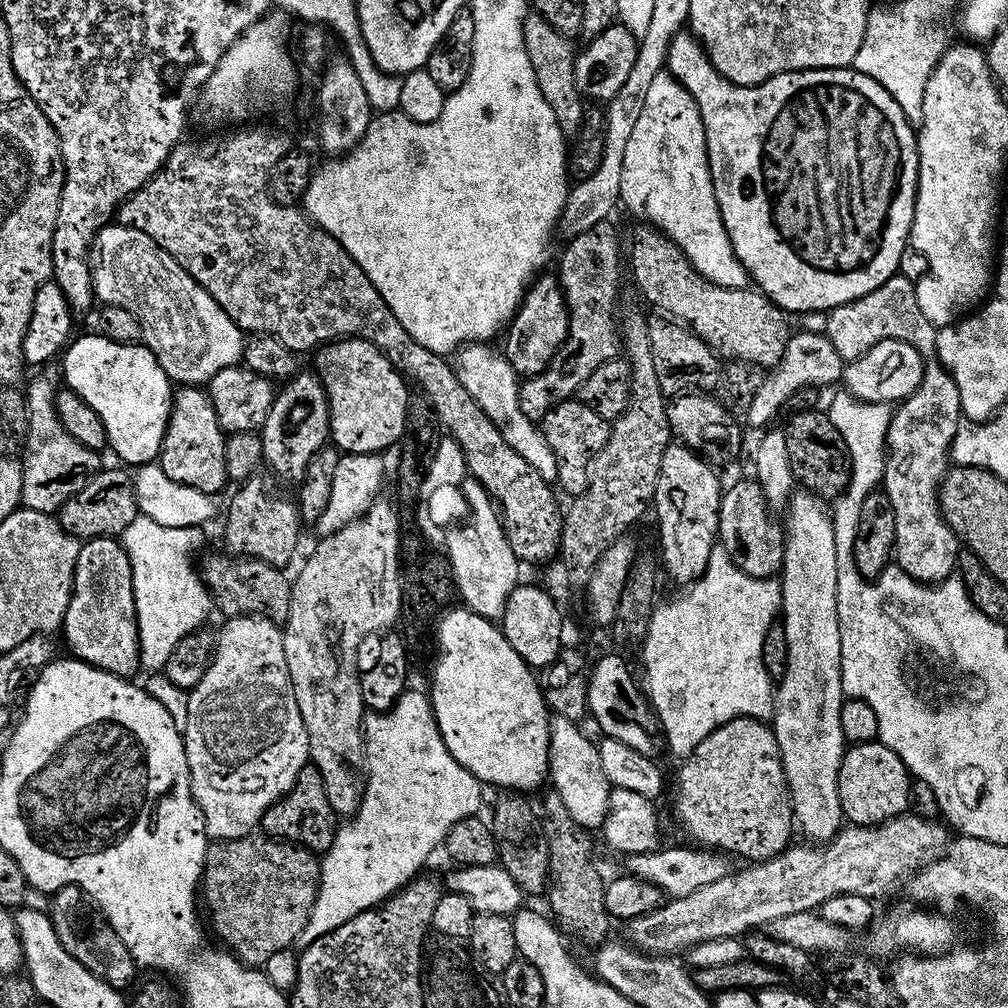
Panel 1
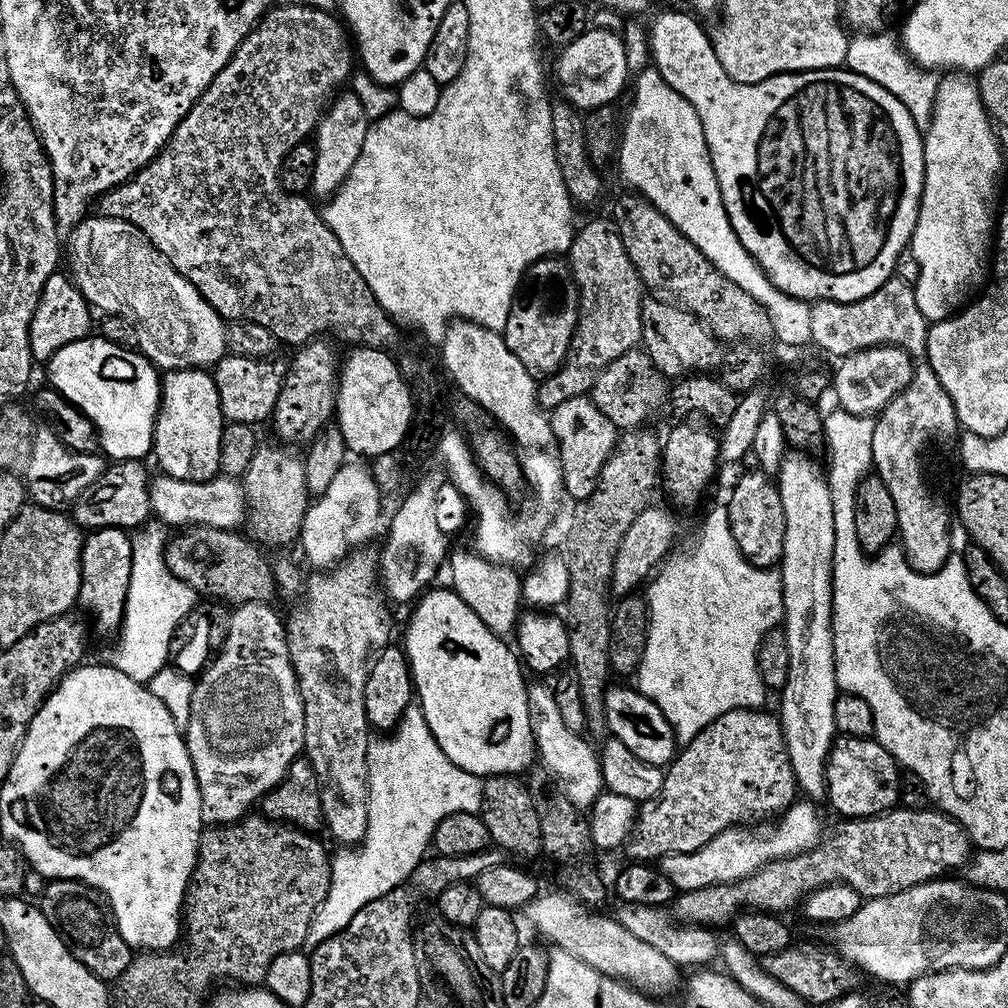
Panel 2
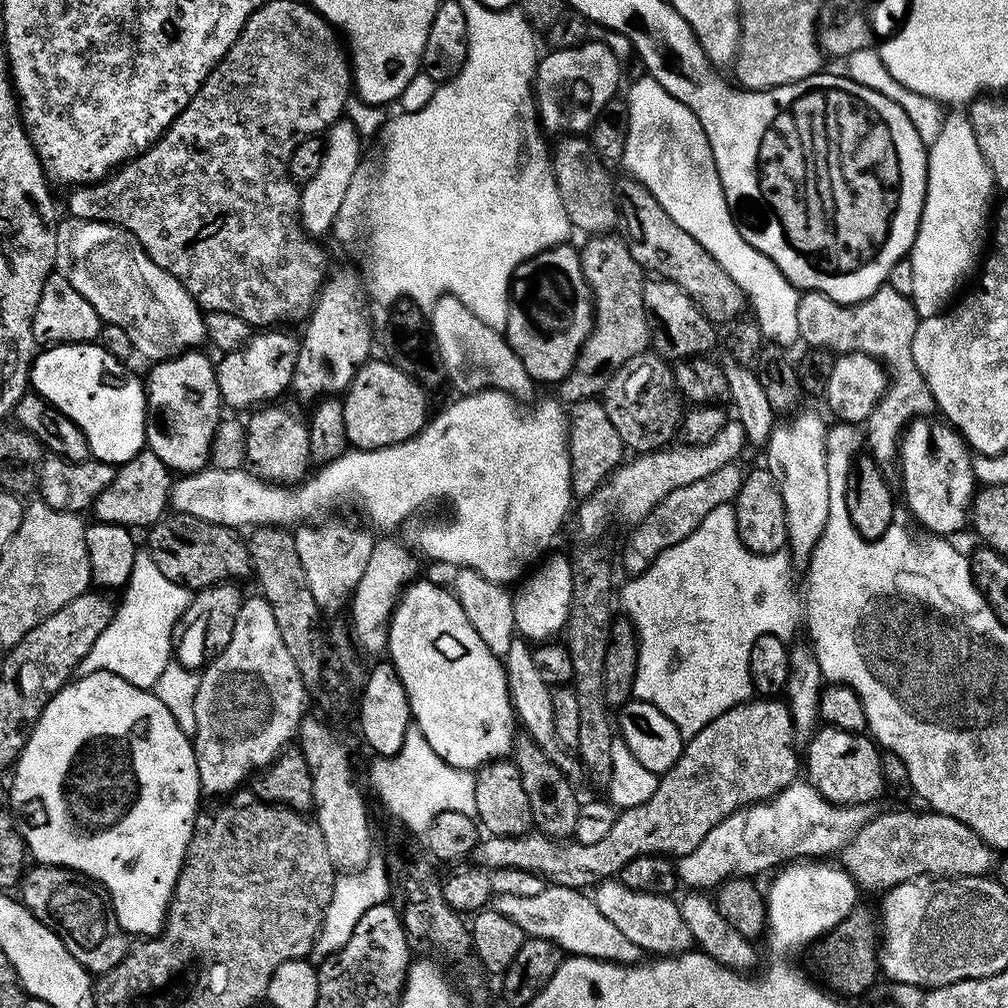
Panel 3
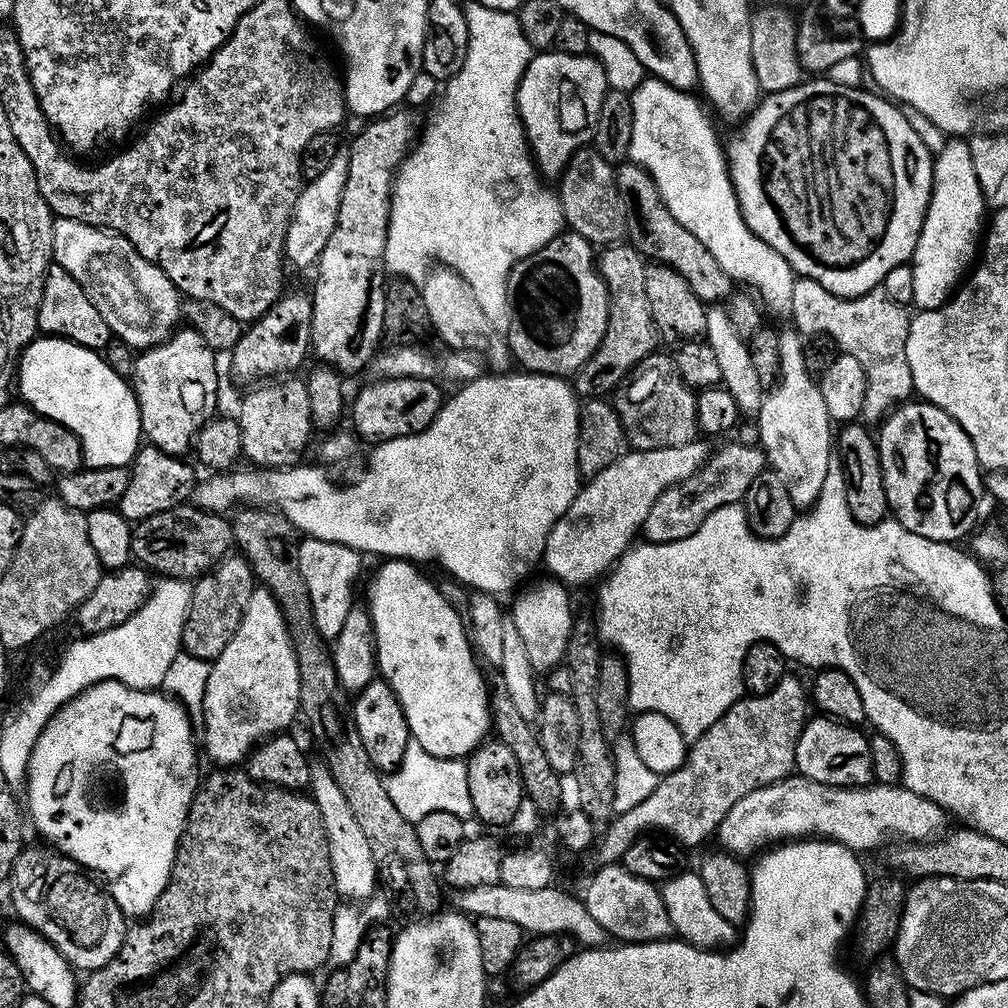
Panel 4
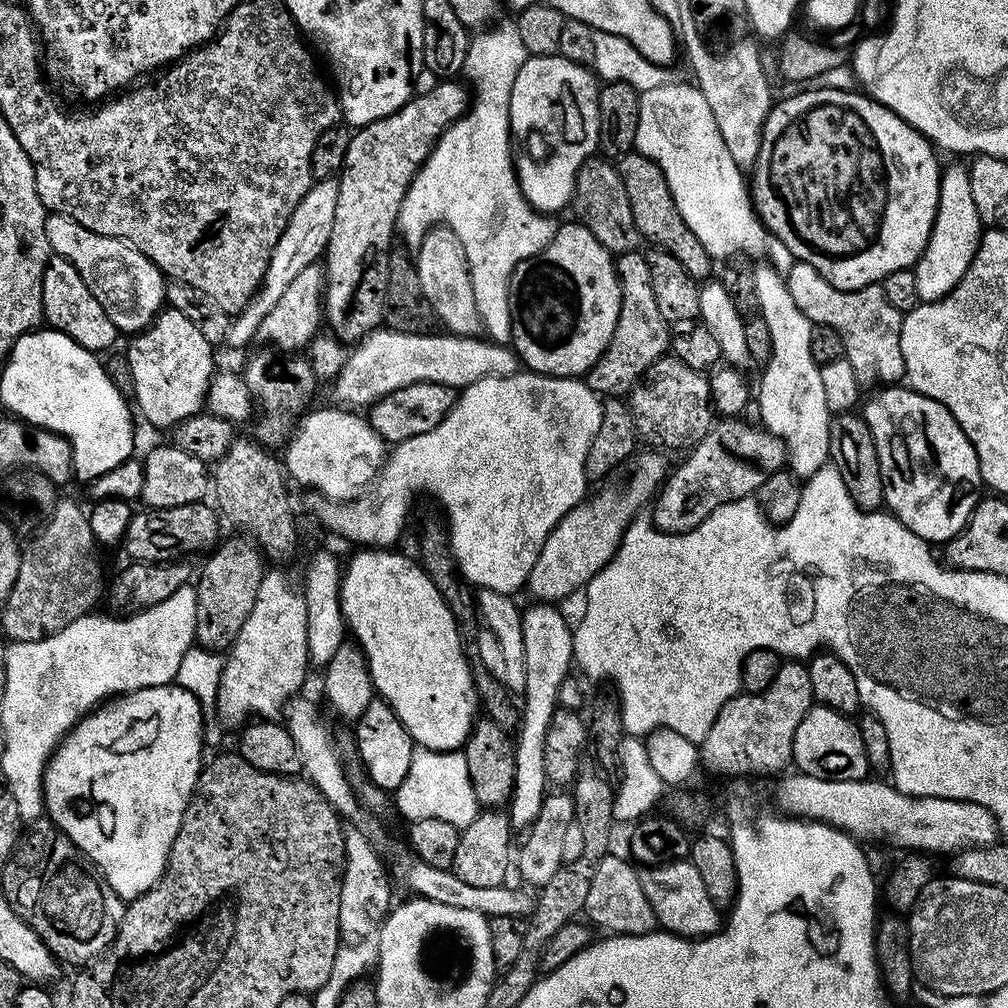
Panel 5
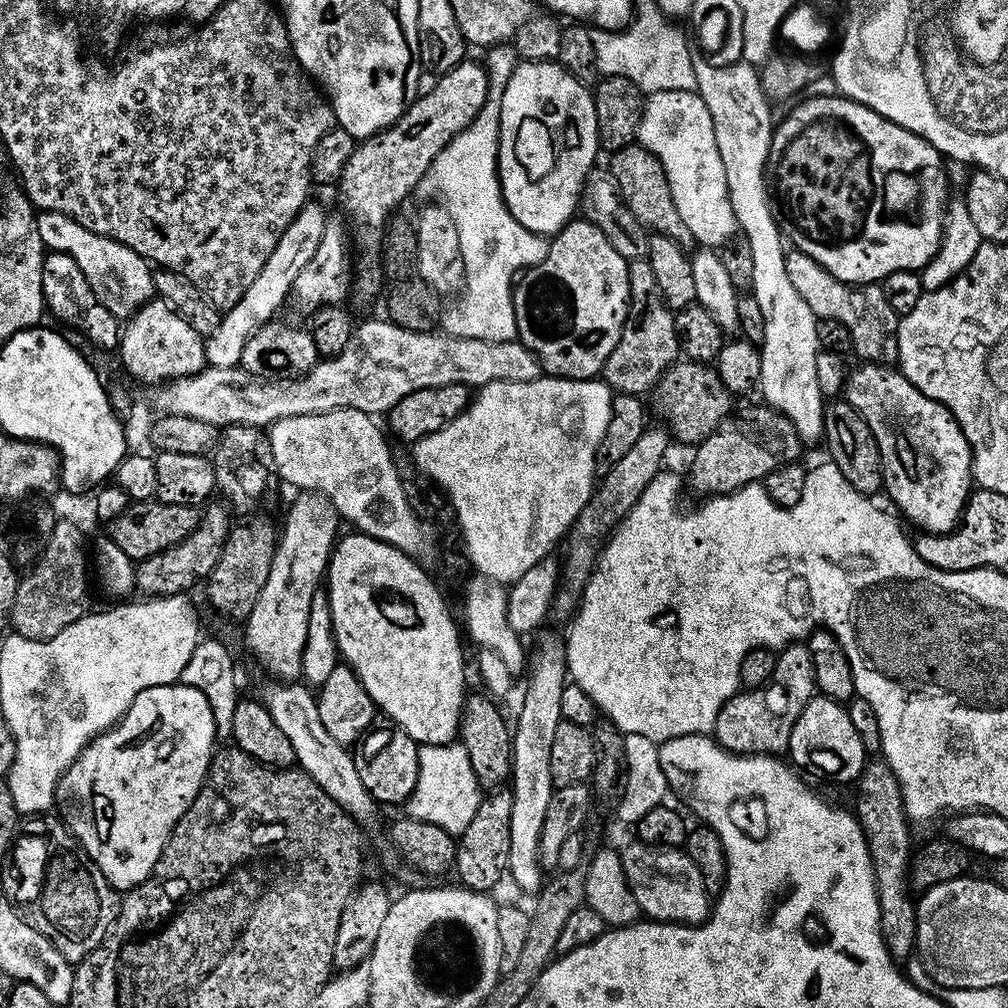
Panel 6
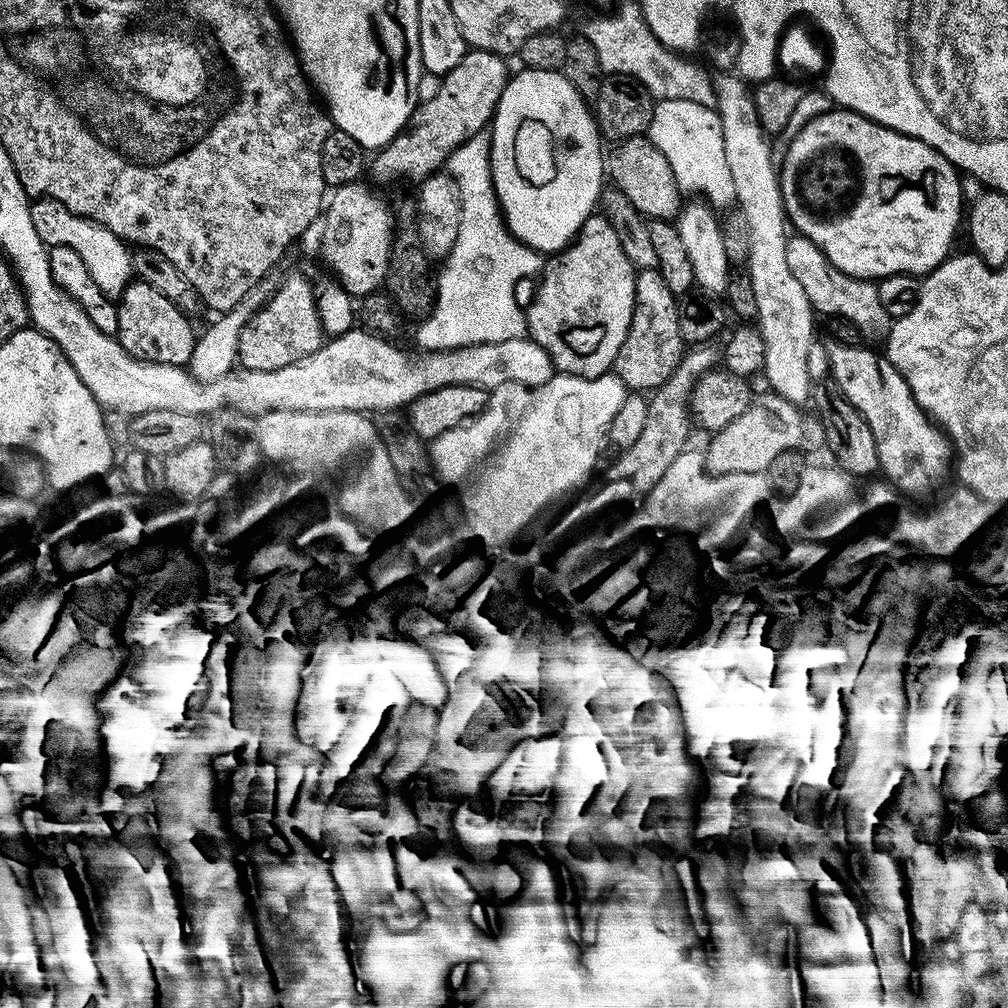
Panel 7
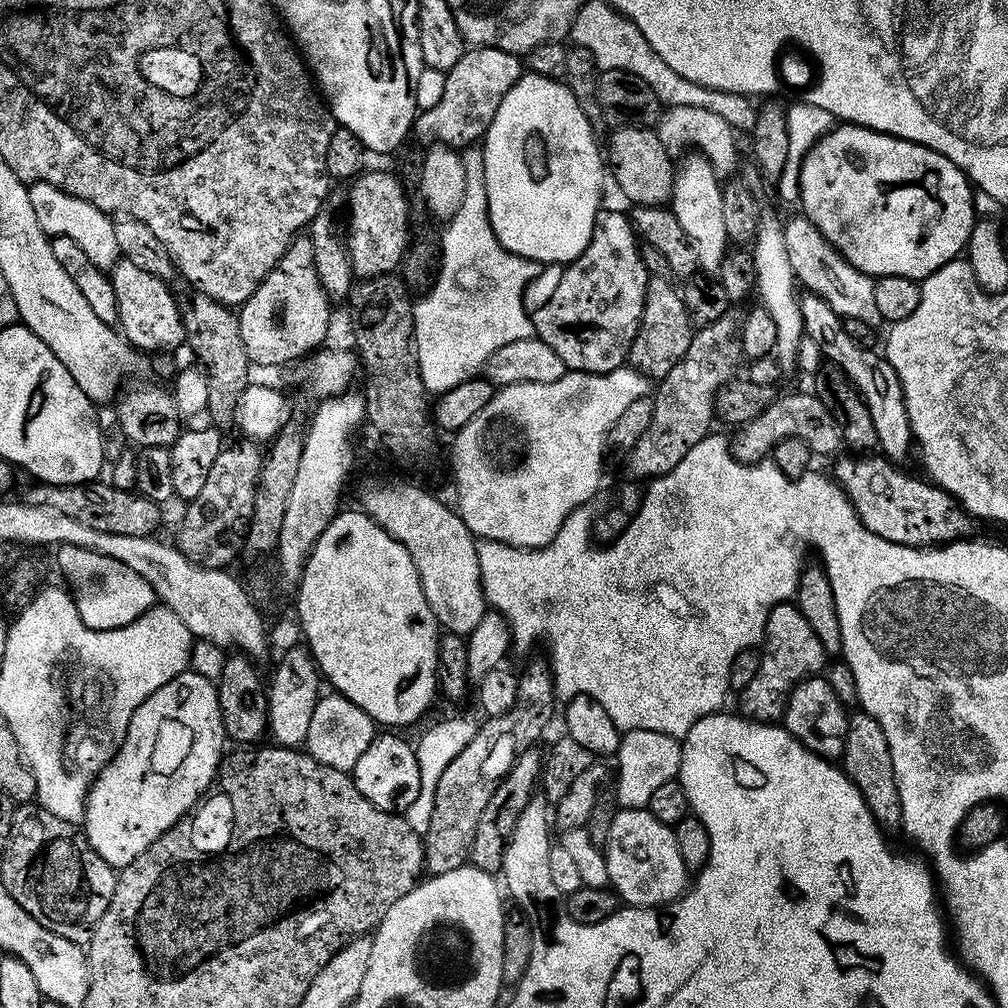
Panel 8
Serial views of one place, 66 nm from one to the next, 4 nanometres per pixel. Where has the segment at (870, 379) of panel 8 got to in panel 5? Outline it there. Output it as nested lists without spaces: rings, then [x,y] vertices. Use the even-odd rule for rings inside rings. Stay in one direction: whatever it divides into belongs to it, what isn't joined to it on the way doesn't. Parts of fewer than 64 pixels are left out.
[[[884,386],[873,392],[876,393],[868,401],[863,401],[862,415],[870,426],[870,434],[878,450],[885,507],[911,533],[931,545],[942,546],[967,526],[973,510],[982,499],[978,454],[950,410],[934,398],[915,392],[911,386]]]

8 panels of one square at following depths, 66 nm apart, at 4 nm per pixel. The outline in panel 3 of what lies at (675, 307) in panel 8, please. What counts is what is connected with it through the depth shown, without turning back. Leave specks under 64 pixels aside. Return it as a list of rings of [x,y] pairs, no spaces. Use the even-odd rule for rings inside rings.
[[[592,234],[585,240],[588,241],[579,249],[579,254],[582,274],[592,288],[594,315],[592,333],[582,346],[580,357],[558,385],[559,399],[568,406],[599,397],[615,372],[630,362],[630,358],[645,352],[650,344],[648,315],[642,302],[644,269],[634,262],[634,254],[630,254],[619,235]]]

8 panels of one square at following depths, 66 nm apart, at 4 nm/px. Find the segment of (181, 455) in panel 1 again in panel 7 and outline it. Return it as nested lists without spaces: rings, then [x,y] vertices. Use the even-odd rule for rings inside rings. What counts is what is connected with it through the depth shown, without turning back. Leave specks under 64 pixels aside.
[[[133,282],[128,285],[116,309],[118,330],[116,339],[126,351],[139,360],[149,360],[155,364],[175,364],[184,366],[191,361],[192,351],[198,336],[192,333],[192,324],[187,315],[180,311],[176,302],[161,294],[152,285]]]

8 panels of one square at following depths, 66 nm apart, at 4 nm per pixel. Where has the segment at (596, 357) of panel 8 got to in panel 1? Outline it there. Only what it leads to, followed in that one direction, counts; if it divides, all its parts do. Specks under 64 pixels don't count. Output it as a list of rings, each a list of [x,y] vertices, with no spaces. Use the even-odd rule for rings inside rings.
[[[555,275],[539,276],[528,284],[516,311],[507,322],[508,333],[505,334],[502,345],[504,356],[521,378],[537,376],[539,372],[546,370],[549,362],[557,359],[562,342],[568,333],[568,307],[559,279]]]

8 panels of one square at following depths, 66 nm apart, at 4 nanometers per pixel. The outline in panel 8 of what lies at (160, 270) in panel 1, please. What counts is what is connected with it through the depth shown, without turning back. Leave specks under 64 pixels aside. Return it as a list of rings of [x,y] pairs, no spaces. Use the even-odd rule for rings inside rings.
[[[34,184],[29,187],[30,202],[34,205],[34,214],[38,218],[38,226],[50,238],[65,236],[78,242],[79,248],[85,252],[86,258],[94,262],[94,266],[105,270],[116,267],[117,260],[121,259],[117,239],[114,238],[114,220],[109,213],[98,210],[90,202],[77,196],[66,194],[53,184]]]

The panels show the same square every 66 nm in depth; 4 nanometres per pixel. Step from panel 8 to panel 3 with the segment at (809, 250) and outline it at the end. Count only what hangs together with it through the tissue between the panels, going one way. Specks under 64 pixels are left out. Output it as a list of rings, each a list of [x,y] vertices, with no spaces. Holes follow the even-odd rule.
[[[887,286],[879,288],[869,300],[863,300],[861,304],[839,304],[821,292],[804,292],[798,302],[798,334],[800,340],[806,342],[805,345],[821,350],[833,348],[833,353],[836,354],[865,352],[866,355],[880,361],[886,369],[890,379],[884,396],[874,405],[873,412],[866,421],[866,448],[880,466],[897,463],[900,437],[903,436],[904,429],[914,420],[931,417],[936,408],[930,386],[926,386],[926,378],[922,378],[918,370],[918,362],[914,362],[914,334],[917,323],[916,308],[912,305],[911,299]]]

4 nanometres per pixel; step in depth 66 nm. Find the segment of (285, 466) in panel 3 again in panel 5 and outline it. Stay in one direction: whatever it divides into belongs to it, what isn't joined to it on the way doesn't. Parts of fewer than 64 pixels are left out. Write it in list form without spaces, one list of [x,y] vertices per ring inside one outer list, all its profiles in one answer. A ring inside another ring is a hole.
[[[264,346],[261,349],[261,352],[254,353],[245,362],[242,375],[244,385],[248,387],[255,407],[259,411],[260,408],[264,411],[260,417],[259,415],[255,417],[257,420],[254,439],[264,448],[276,450],[276,447],[279,449],[292,435],[298,423],[298,417],[305,411],[304,403],[318,384],[318,378],[310,366],[307,355],[281,352],[275,346]]]

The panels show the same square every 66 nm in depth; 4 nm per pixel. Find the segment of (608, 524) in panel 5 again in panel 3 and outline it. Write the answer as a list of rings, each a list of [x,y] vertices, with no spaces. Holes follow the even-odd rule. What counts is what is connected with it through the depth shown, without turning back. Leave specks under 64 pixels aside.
[[[732,418],[729,419],[724,428],[716,434],[716,436],[706,444],[696,443],[694,445],[681,445],[682,448],[676,448],[677,446],[666,446],[662,449],[656,449],[653,452],[645,452],[621,463],[619,468],[612,472],[612,475],[608,477],[600,488],[594,492],[594,494],[585,497],[577,505],[575,511],[574,520],[576,516],[576,528],[579,534],[584,538],[594,538],[596,537],[600,529],[602,529],[608,522],[614,520],[628,524],[627,526],[635,526],[648,516],[650,510],[654,508],[670,492],[684,487],[700,478],[704,478],[716,470],[725,465],[731,464],[737,461],[742,448],[746,446],[747,436],[745,434],[745,428],[741,425],[739,419]]]

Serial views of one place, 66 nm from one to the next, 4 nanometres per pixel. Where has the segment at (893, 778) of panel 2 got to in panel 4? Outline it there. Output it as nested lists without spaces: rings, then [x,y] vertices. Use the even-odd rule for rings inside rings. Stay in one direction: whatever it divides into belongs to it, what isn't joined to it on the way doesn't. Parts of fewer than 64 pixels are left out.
[[[823,714],[813,715],[805,723],[802,734],[796,743],[795,771],[814,782],[822,782],[839,788],[862,788],[865,784],[873,783],[868,736],[865,733],[860,733],[860,731],[859,727],[851,724],[842,724],[840,721],[833,720]]]

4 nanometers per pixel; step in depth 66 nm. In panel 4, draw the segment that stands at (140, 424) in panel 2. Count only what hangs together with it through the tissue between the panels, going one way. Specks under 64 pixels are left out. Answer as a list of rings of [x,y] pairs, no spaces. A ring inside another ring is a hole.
[[[37,335],[20,355],[18,396],[35,412],[66,426],[80,439],[84,464],[89,468],[123,468],[131,465],[137,448],[141,447],[140,411],[131,383],[115,373],[95,348],[83,348],[73,340],[61,340],[59,336]]]

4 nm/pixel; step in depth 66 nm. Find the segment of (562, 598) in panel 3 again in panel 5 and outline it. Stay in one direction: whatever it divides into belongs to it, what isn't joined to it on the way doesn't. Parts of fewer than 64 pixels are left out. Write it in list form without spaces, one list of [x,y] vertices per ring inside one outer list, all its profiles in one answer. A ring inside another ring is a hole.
[[[535,603],[526,608],[521,615],[523,624],[523,646],[526,651],[526,682],[522,693],[521,720],[516,734],[515,754],[515,790],[517,821],[531,822],[538,818],[538,810],[542,797],[547,795],[548,783],[545,774],[545,740],[553,714],[559,700],[558,686],[571,673],[574,664],[573,638],[571,625],[567,624],[556,606],[549,603]],[[532,776],[532,785],[524,784],[524,780]]]

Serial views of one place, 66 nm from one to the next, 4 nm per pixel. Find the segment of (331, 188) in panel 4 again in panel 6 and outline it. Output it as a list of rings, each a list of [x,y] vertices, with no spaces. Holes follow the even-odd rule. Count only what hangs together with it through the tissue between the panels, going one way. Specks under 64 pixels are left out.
[[[305,203],[300,213],[277,235],[274,250],[266,258],[266,266],[250,282],[246,294],[238,298],[234,307],[227,309],[222,315],[220,325],[214,330],[212,336],[207,337],[204,346],[204,359],[213,368],[234,368],[239,365],[242,358],[242,346],[258,329],[267,324],[277,315],[276,312],[284,304],[284,299],[289,299],[294,278],[302,271],[302,266],[314,258],[314,250],[318,250],[318,242],[322,242],[322,234],[326,222],[330,218],[329,213],[324,213],[320,204]]]

